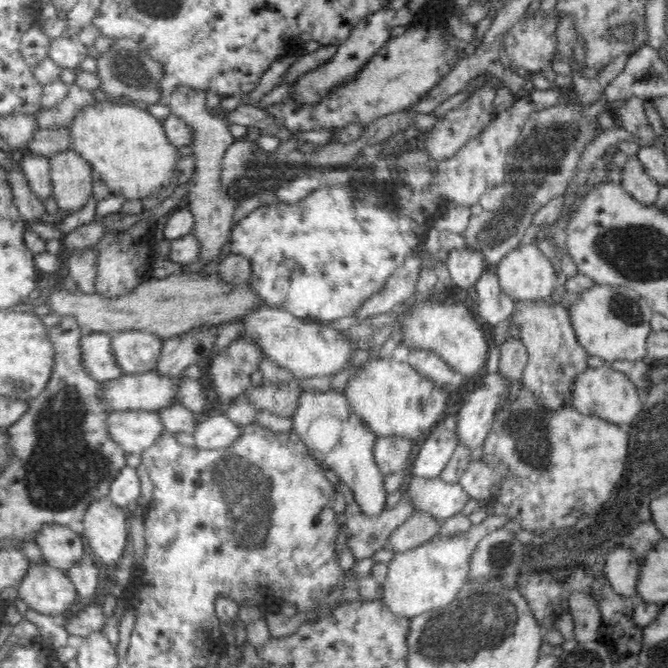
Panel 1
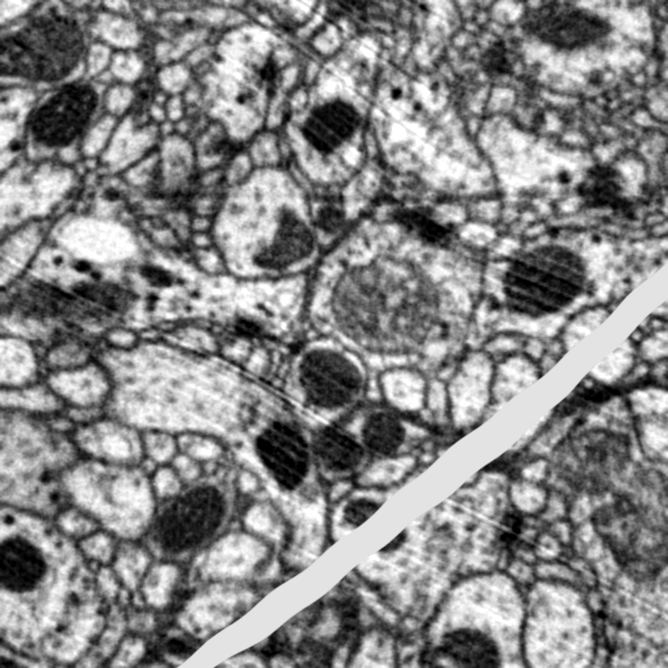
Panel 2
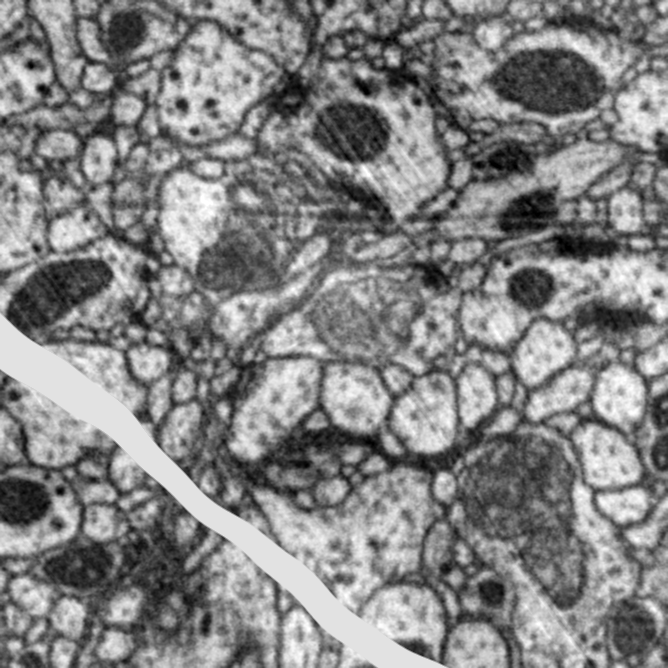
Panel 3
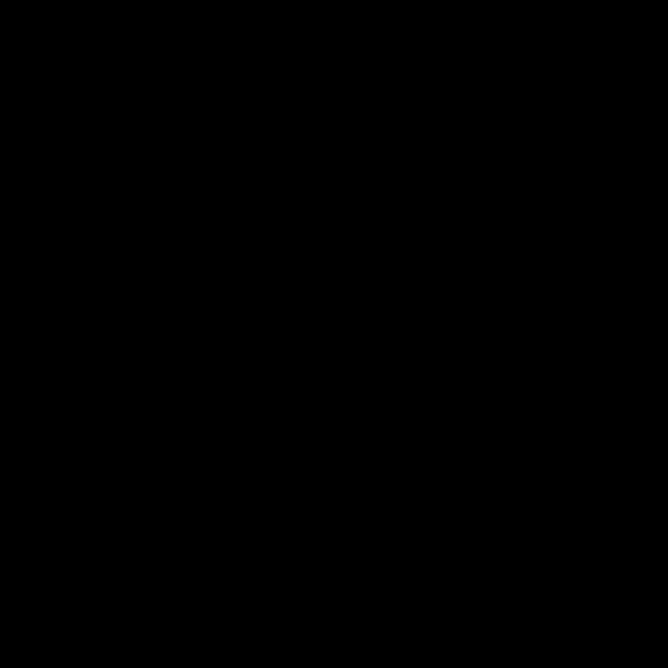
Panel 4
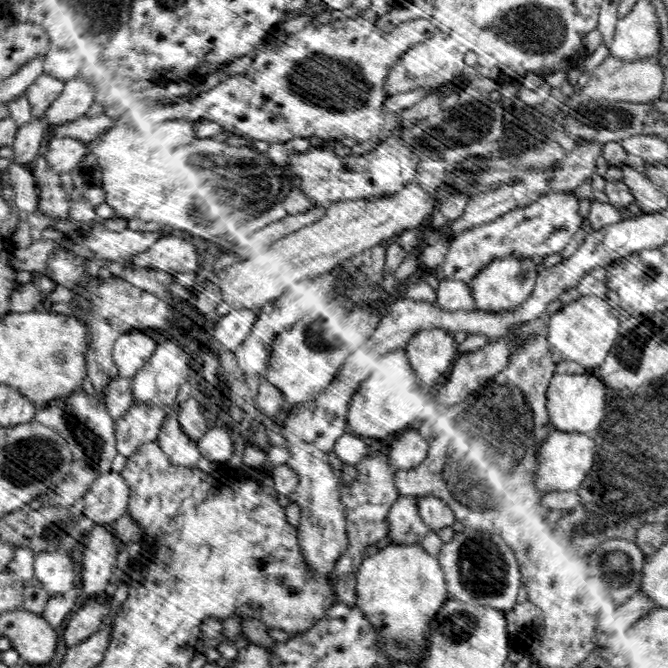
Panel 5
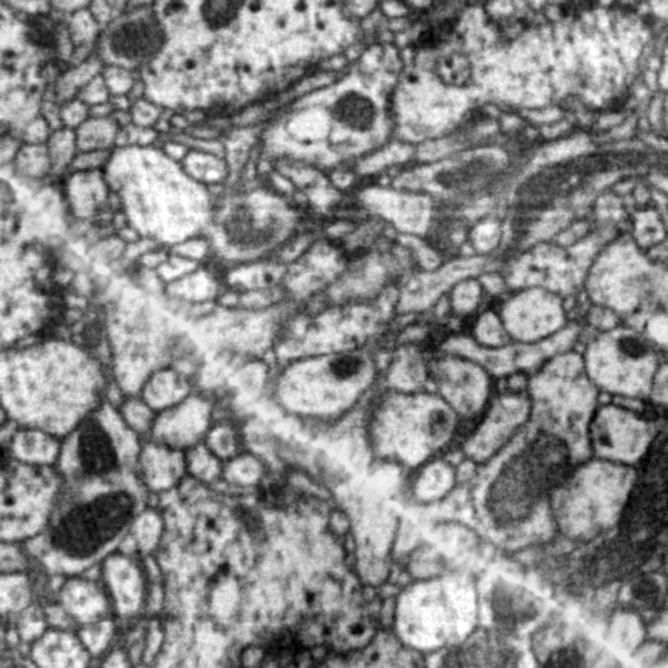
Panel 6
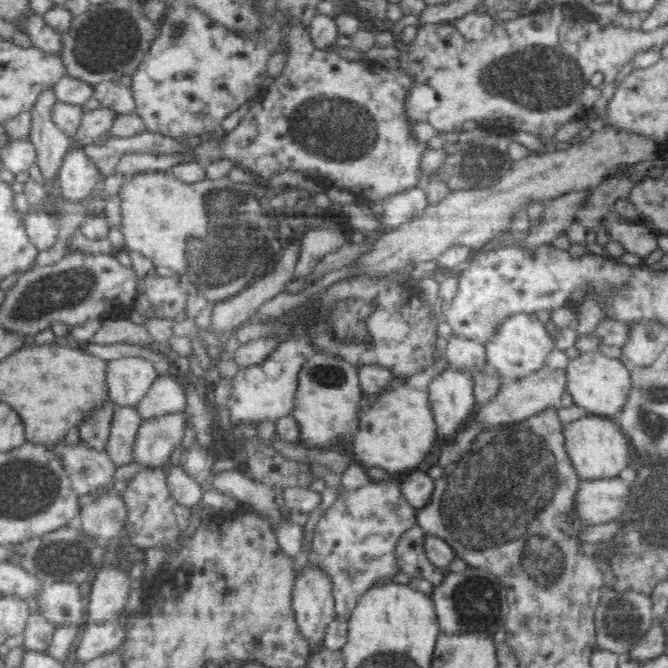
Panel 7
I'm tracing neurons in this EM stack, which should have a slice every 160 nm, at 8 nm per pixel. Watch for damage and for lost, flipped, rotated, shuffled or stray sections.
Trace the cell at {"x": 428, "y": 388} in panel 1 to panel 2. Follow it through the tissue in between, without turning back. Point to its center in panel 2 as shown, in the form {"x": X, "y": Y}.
{"x": 469, "y": 396}

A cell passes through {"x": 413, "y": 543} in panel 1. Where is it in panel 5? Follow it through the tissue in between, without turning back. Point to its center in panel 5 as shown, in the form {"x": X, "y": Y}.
{"x": 406, "y": 528}

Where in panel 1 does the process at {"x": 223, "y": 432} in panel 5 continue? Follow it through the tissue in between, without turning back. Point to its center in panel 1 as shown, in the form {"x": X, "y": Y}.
{"x": 214, "y": 431}

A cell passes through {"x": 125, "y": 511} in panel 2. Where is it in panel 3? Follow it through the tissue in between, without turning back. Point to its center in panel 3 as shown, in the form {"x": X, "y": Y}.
{"x": 27, "y": 510}

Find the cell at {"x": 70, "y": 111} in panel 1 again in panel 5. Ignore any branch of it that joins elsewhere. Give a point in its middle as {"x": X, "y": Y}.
{"x": 74, "y": 103}

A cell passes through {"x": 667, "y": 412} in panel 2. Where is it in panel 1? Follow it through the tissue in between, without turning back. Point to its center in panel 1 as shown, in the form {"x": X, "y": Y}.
{"x": 601, "y": 392}

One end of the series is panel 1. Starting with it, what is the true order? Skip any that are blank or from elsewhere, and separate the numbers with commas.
1, 6, 5, 7, 3, 2

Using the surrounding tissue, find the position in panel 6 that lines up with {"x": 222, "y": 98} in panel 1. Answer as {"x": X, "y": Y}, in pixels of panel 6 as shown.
{"x": 229, "y": 129}

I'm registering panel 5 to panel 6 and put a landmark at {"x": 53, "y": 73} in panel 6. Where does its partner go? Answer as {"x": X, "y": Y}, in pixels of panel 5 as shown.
{"x": 11, "y": 46}

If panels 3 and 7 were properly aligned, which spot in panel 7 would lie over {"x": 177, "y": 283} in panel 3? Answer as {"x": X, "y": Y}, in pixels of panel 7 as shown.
{"x": 165, "y": 292}

